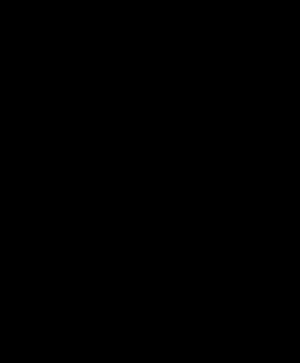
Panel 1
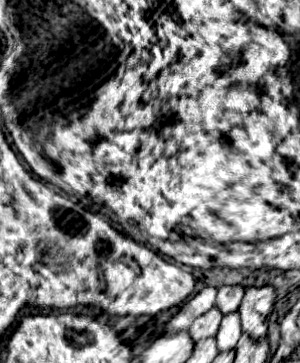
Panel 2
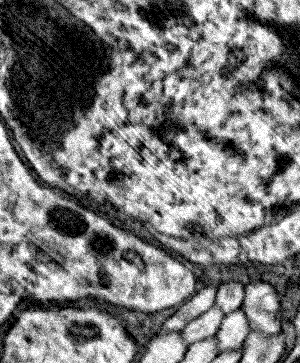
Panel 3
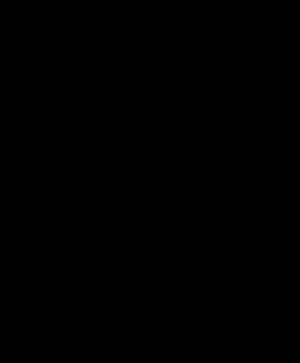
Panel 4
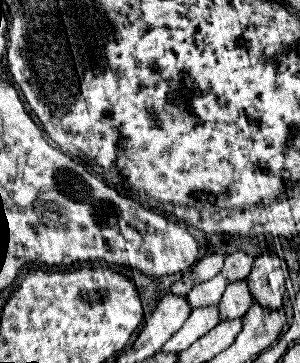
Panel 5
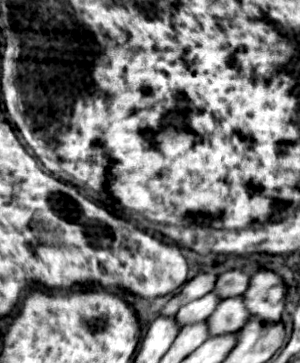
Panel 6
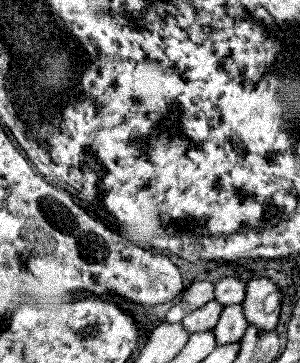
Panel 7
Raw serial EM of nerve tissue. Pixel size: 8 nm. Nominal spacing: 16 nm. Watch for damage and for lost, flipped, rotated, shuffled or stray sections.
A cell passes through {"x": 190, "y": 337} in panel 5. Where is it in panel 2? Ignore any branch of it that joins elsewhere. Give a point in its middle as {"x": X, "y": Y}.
{"x": 208, "y": 351}

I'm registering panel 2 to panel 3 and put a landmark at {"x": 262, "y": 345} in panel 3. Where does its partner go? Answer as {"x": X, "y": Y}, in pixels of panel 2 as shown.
{"x": 252, "y": 345}

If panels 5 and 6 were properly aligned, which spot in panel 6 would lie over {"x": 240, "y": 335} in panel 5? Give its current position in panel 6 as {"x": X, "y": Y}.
{"x": 232, "y": 351}

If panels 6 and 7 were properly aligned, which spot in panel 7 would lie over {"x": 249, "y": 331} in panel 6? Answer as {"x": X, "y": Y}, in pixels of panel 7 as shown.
{"x": 246, "y": 342}

